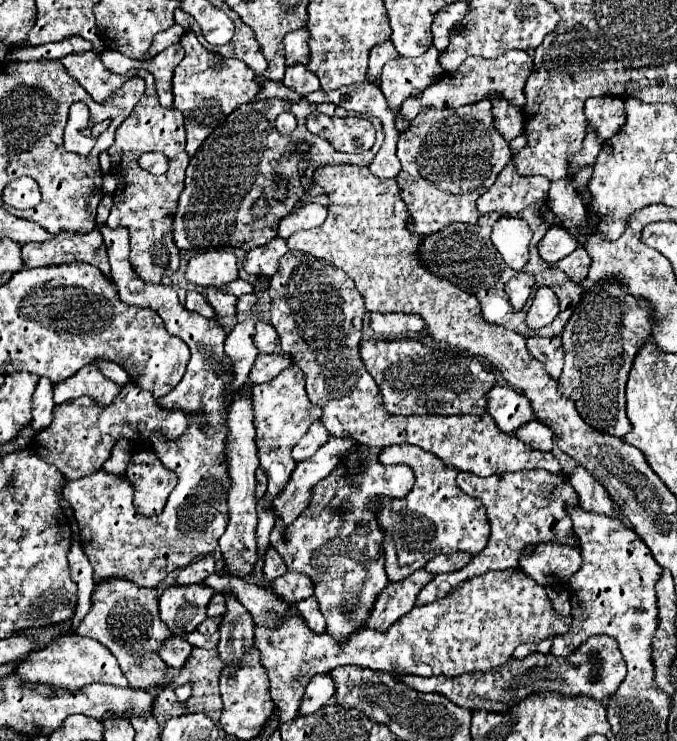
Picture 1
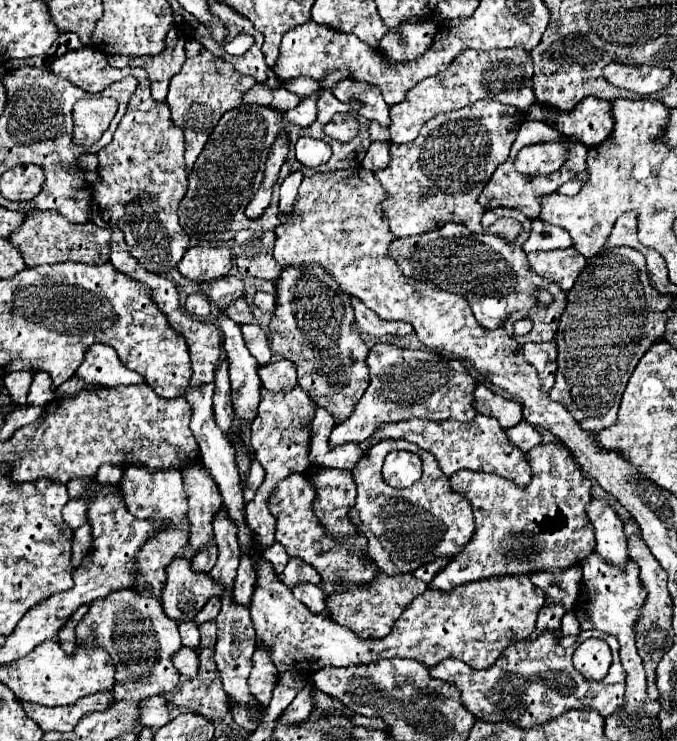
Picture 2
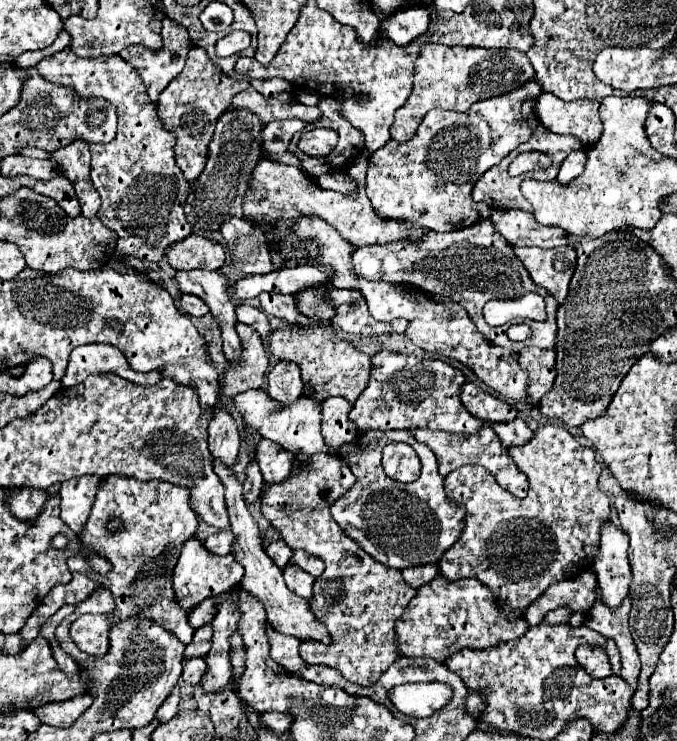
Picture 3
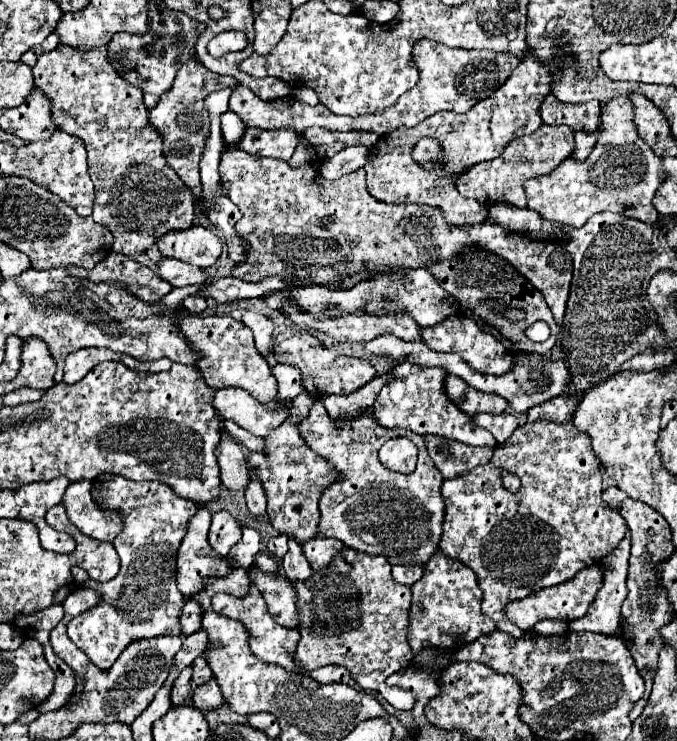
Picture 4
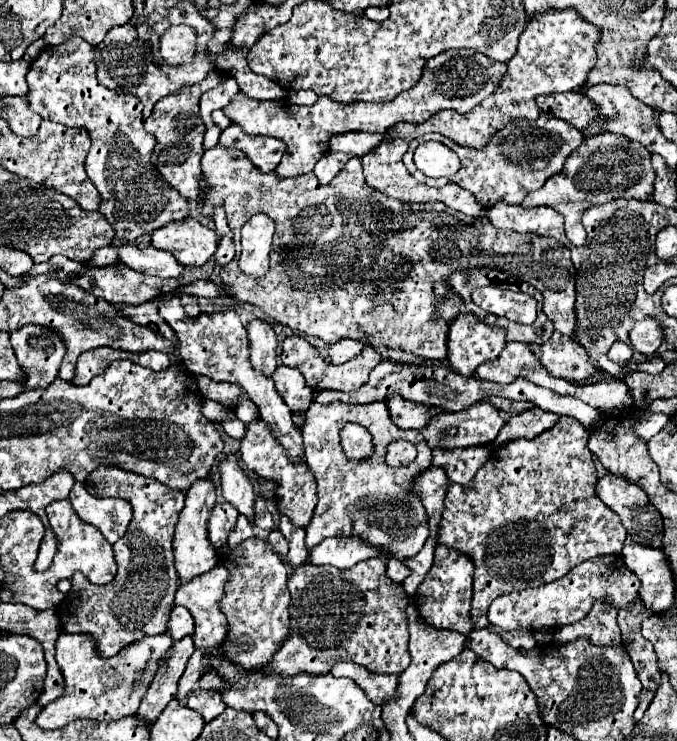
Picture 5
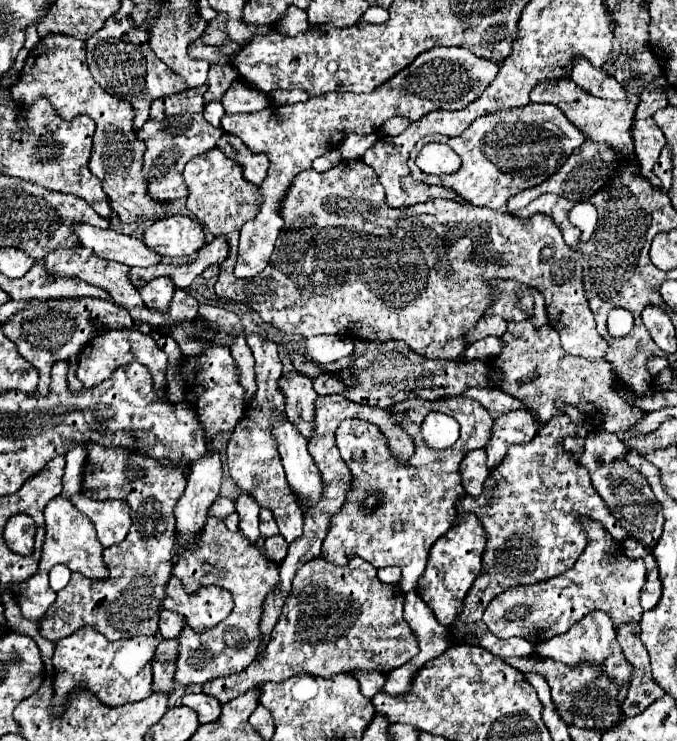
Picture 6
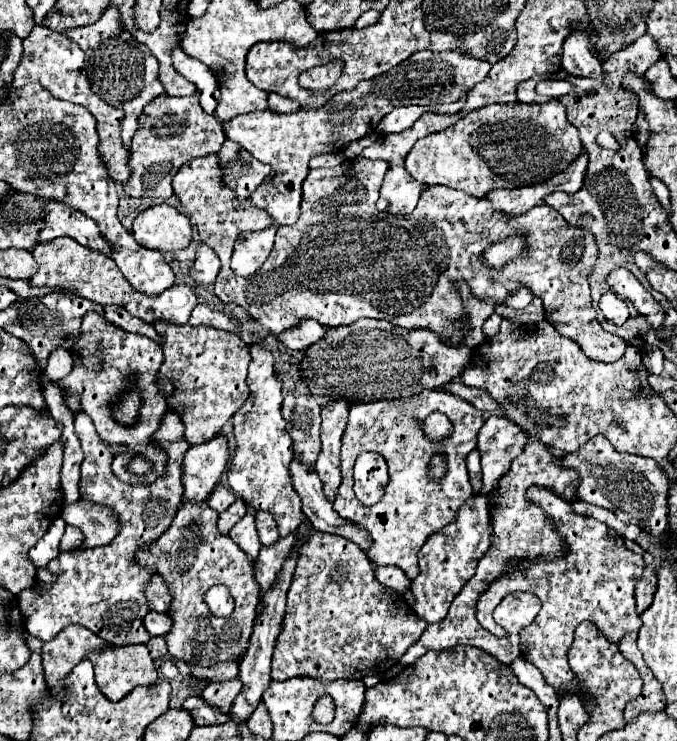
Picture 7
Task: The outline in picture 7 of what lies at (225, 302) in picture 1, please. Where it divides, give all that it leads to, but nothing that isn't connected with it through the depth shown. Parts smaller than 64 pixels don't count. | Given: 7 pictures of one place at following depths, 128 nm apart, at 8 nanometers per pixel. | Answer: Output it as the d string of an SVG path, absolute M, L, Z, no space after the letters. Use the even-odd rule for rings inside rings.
M250 346L252 362L248 370L250 398L234 414L234 434L236 434L236 454L228 468L230 488L252 508L266 510L274 516L280 536L296 532L298 524L304 520L302 500L292 488L292 478L288 474L288 464L294 460L292 440L286 432L286 424L280 414L282 388L274 374L274 358L268 350L260 346Z

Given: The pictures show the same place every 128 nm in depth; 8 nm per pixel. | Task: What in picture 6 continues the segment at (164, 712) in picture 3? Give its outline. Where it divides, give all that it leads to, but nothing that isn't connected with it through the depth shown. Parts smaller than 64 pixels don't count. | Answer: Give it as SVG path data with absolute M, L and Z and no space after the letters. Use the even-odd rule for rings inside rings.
M214 516L206 518L204 528L194 536L188 546L180 546L176 542L176 564L172 576L180 578L186 592L196 592L202 586L218 584L228 588L234 598L232 614L204 632L192 632L192 628L184 626L180 632L180 648L176 660L176 676L174 680L182 686L186 684L204 684L208 680L240 674L248 664L254 662L258 642L260 642L260 614L264 596L276 586L278 564L270 562L258 546L250 544L242 534L230 532L222 520Z

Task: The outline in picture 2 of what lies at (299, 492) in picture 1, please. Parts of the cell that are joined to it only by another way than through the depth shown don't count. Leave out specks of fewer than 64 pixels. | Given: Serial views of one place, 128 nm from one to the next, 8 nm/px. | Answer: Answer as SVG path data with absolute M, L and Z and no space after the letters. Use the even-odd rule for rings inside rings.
M376 344L370 348L366 364L370 368L370 386L358 400L352 416L336 424L332 430L332 446L344 442L364 442L376 432L376 428L380 428L380 424L394 424L412 418L434 422L452 418L458 422L470 422L476 416L476 410L470 406L476 378L468 374L460 360L458 366L454 366L454 360L434 350L404 350L392 344Z

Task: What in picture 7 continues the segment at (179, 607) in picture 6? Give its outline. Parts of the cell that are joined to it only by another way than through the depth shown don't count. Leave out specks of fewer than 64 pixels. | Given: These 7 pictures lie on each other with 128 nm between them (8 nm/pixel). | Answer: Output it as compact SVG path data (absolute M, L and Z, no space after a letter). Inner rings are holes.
M152 574L148 588L146 588L146 600L148 600L148 608L156 610L156 612L168 612L170 606L170 594L168 594L168 586L162 580L162 576ZM214 586L214 588L210 588L204 600L210 606L210 610L212 610L214 616L230 616L232 614L234 600L232 600L232 596L230 596L230 592L228 592L226 586Z

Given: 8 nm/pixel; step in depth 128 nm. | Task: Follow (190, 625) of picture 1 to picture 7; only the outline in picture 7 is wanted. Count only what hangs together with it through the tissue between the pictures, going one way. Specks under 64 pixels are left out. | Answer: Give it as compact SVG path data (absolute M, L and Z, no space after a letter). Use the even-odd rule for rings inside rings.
M216 434L208 442L190 446L182 460L184 500L206 500L220 482L220 474L228 460L230 448L224 434Z

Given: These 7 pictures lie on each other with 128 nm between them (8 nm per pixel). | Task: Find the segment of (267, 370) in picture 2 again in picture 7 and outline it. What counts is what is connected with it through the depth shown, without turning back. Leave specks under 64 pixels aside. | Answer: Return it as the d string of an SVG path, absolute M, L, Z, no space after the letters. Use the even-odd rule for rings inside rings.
M288 394L282 404L286 430L292 438L294 456L308 468L314 468L320 456L320 404L314 396Z

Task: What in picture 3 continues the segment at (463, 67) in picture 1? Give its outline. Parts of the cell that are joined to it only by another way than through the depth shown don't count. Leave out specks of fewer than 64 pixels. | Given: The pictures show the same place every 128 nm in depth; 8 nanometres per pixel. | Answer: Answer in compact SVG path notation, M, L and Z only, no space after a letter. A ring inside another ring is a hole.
M424 42L416 58L414 90L406 100L406 104L396 110L390 136L398 142L406 142L414 136L416 128L420 126L428 110L442 108L442 110L464 112L474 102L506 94L522 86L530 78L534 78L534 70L524 52L508 48L462 48L462 46Z

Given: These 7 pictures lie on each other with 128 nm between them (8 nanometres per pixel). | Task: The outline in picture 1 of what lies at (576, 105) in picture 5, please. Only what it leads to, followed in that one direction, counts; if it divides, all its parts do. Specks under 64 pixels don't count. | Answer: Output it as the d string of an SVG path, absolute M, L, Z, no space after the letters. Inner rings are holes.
M600 96L600 98L588 98L586 106L586 120L596 128L596 136L600 136L600 142L612 138L626 120L624 114L624 98L618 96Z

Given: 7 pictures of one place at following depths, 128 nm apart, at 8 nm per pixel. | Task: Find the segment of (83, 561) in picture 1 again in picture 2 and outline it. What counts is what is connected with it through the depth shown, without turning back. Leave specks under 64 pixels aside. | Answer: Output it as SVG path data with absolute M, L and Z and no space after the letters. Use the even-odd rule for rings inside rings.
M80 606L66 622L64 622L64 628L60 628L60 632L58 632L58 642L60 642L60 646L64 648L64 652L66 654L70 654L74 648L72 646L76 646L76 638L74 638L74 624L78 624L78 620L84 616L88 612L88 606Z

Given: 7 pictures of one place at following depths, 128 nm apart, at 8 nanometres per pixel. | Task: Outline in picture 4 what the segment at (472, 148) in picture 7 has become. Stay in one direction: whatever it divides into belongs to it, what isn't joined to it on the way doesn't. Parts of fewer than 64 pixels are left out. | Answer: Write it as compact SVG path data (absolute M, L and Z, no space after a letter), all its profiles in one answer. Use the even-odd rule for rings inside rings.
M542 124L534 134L520 136L518 140L512 140L504 148L504 152L488 162L474 164L474 168L466 168L464 172L452 176L456 190L464 198L474 198L484 206L498 204L498 202L508 202L518 208L526 208L526 192L524 192L524 182L530 178L546 176L552 170L564 162L574 148L574 132L568 126L550 126ZM422 138L418 140L416 148L412 150L412 158L424 168L424 170L432 170L432 162L438 162L438 154L442 152L440 142L436 138Z

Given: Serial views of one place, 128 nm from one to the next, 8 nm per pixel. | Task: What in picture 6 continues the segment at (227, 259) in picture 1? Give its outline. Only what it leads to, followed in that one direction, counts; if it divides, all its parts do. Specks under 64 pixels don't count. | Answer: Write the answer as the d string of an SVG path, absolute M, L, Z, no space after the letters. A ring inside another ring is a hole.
M164 216L142 232L142 240L160 256L192 256L204 246L202 226L190 216Z

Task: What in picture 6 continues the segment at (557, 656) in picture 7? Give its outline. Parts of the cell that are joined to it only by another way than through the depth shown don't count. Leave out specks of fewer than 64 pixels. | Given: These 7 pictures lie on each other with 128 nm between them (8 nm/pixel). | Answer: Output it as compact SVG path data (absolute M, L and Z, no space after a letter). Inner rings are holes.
M596 520L580 522L580 526L588 536L588 546L580 554L576 564L568 568L568 572L562 572L560 576L530 586L510 588L500 596L496 596L484 610L482 618L490 632L494 632L498 638L520 636L524 640L532 640L532 644L538 646L554 636L568 632L578 620L582 620L586 614L594 610L606 612L616 628L628 622L640 622L644 610L638 602L638 594L646 580L644 562L640 558L628 558L622 550L622 544L616 544L612 536L604 534L604 528L600 528ZM516 604L528 606L530 614L522 620L508 622L504 616Z

